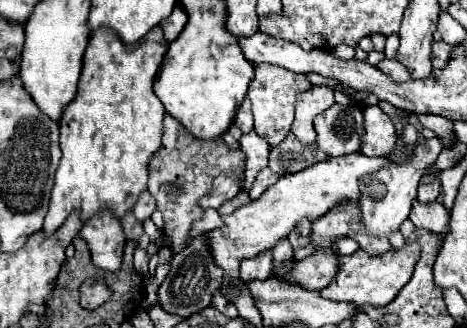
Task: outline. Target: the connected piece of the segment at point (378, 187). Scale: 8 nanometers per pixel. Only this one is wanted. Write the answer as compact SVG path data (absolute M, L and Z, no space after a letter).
M437 137L433 139L421 139L415 145L415 151L407 153L403 163L391 163L387 167L381 167L379 171L375 171L373 175L363 175L359 179L359 189L361 189L361 197L359 197L359 205L363 211L363 221L365 227L375 233L375 235L389 235L391 231L397 231L399 225L407 219L409 211L411 211L411 203L417 197L417 185L423 177L423 173L435 163L437 155L441 153L441 143Z

